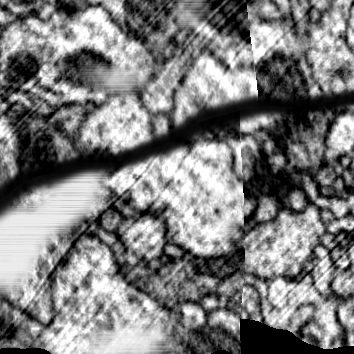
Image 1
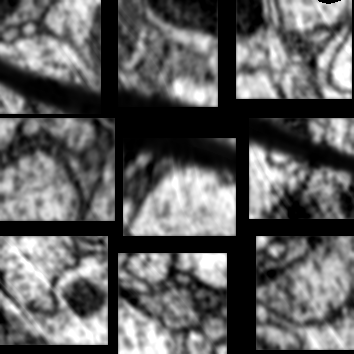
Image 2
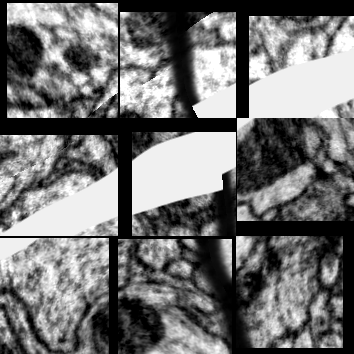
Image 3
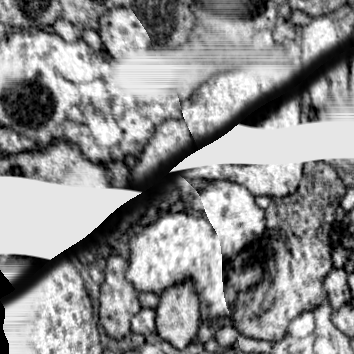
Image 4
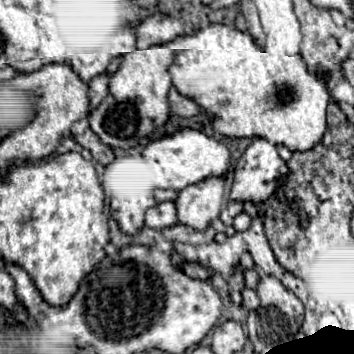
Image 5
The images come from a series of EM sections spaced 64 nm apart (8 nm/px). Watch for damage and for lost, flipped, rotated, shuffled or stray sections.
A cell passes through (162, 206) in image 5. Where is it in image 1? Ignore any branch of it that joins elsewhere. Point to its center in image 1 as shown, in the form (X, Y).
(108, 222)

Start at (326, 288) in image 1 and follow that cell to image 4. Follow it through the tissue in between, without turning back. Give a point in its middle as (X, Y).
(339, 293)

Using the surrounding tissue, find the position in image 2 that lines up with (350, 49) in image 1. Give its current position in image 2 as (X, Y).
(337, 89)

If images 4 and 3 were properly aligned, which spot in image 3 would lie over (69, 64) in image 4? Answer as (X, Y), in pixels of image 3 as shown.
(51, 10)

